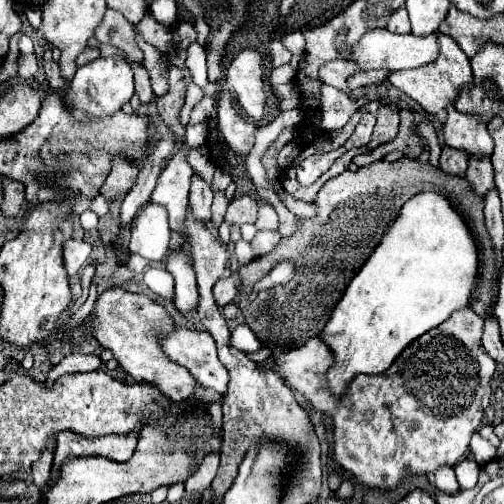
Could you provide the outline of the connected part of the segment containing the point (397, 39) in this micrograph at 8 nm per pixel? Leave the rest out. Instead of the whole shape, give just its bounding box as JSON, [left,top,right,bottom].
[349,29,437,71]

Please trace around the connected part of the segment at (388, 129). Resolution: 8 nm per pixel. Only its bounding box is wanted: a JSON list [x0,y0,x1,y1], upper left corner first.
[349,101,399,151]

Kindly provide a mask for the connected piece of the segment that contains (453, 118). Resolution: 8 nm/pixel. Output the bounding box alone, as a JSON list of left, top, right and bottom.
[443,105,493,155]

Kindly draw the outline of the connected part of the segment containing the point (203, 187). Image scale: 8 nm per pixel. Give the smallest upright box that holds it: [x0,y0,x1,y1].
[189,173,213,223]

